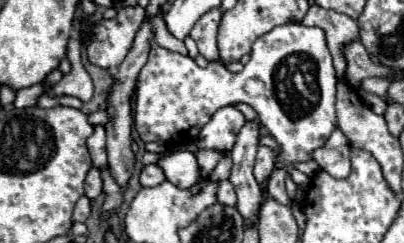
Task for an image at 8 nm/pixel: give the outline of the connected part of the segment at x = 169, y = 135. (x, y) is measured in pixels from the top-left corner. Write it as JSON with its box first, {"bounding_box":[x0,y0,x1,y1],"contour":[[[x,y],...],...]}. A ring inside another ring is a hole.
{"bounding_box":[135,22,335,170],"contour":[[[299,22],[275,26],[271,32],[259,36],[259,52],[255,54],[255,58],[251,58],[251,74],[231,74],[221,62],[211,62],[207,68],[199,68],[189,56],[171,50],[165,50],[161,56],[161,48],[153,46],[147,64],[139,72],[139,80],[135,86],[135,130],[143,142],[197,142],[203,124],[207,124],[207,120],[211,120],[211,116],[221,106],[245,102],[251,108],[255,108],[265,130],[281,144],[277,166],[291,170],[295,162],[311,160],[309,154],[315,148],[323,146],[335,130],[335,84],[335,68],[331,52],[327,52],[327,40],[323,36],[323,30],[309,28]]]}

